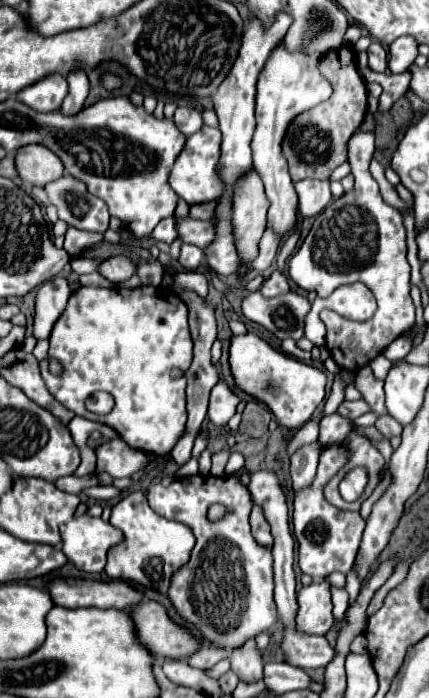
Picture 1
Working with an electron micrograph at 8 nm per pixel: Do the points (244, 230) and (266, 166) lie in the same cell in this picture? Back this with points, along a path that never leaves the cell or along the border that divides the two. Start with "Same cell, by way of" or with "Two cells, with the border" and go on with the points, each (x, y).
Two cells, with the border (255, 171), (256, 174), (261, 178), (262, 188), (265, 192), (266, 200), (268, 200), (268, 211), (266, 214), (266, 231)

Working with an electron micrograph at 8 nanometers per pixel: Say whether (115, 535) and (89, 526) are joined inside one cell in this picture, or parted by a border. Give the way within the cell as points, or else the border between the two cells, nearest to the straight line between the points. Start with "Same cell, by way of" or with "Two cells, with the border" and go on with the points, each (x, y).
Same cell, by way of (101, 528)

